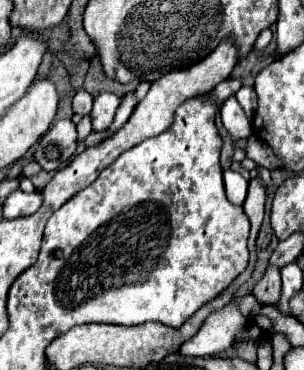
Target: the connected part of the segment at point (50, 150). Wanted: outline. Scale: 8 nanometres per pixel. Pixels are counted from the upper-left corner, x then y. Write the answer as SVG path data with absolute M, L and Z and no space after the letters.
M71 119L57 121L33 147L35 161L45 171L57 171L67 163L77 149L77 131Z

